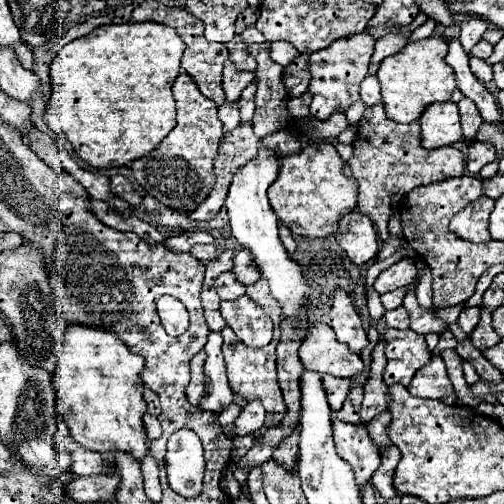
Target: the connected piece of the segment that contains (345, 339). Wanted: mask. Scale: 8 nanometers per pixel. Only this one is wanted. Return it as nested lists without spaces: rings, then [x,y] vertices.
[[[342,288],[334,290],[330,318],[332,318],[330,326],[334,328],[338,340],[346,344],[354,354],[360,354],[360,350],[368,344],[368,338],[350,296]]]

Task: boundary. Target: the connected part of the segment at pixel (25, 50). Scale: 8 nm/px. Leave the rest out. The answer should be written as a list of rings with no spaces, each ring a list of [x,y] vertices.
[[[18,44],[16,46],[16,56],[18,56],[18,62],[26,68],[26,70],[30,70],[32,68],[32,50],[26,46],[26,44]]]

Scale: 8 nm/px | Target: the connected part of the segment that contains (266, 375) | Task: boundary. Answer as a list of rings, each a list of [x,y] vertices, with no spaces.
[[[264,278],[246,286],[246,290],[252,290],[252,298],[260,298],[260,306],[266,308],[266,312],[278,312],[278,320],[276,320],[276,328],[274,328],[274,340],[264,348],[246,348],[242,342],[236,340],[236,334],[230,328],[222,330],[222,338],[224,338],[222,352],[224,352],[224,362],[228,368],[228,382],[230,382],[232,392],[242,396],[244,400],[258,398],[258,400],[262,400],[266,412],[284,414],[286,404],[282,400],[282,392],[280,392],[278,378],[276,378],[276,344],[280,340],[280,326],[278,326],[280,324],[280,308],[278,308],[278,304],[268,304],[268,302],[262,304],[262,298],[272,298],[270,290],[268,290],[268,282]]]

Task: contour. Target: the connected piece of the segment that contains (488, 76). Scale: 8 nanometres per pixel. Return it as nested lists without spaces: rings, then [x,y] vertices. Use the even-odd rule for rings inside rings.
[[[470,58],[470,68],[472,68],[472,74],[482,82],[482,84],[488,84],[492,80],[492,66],[486,64],[484,60],[480,58]]]

